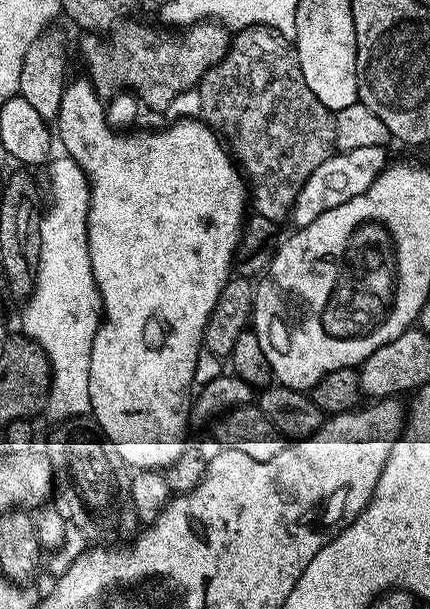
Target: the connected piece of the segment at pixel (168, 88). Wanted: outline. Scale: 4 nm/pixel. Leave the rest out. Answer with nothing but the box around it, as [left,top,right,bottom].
[84,20,230,110]

